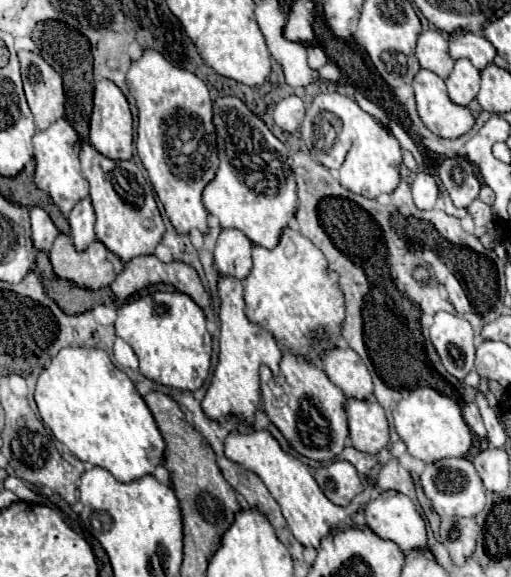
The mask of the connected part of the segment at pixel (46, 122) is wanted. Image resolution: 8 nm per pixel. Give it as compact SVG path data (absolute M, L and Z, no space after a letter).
M19 52L25 96L37 130L49 128L65 114L63 78L41 58L39 52Z

